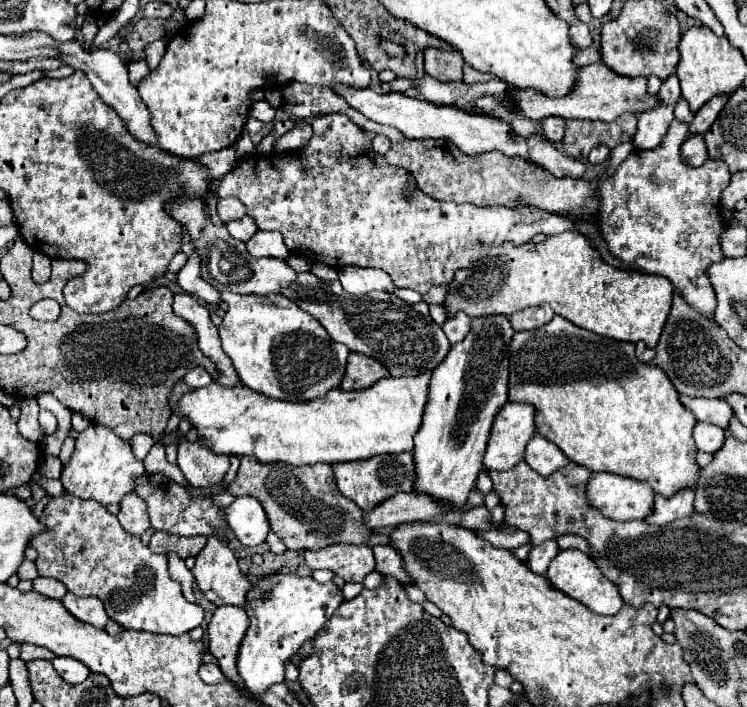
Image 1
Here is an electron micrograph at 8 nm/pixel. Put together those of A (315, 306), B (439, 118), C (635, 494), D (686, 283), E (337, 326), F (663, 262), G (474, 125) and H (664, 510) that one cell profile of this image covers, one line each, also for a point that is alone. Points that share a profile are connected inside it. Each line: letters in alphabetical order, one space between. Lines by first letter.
A E
B G
C
D F
H

